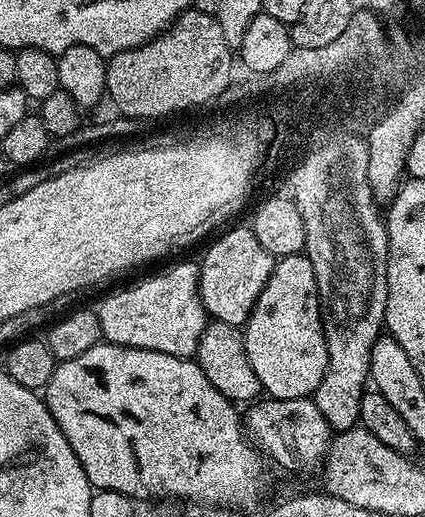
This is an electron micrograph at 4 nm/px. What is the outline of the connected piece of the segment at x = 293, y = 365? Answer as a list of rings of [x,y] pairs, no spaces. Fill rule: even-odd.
[[[304,254],[283,256],[274,263],[271,278],[243,326],[247,358],[261,383],[261,391],[274,400],[309,398],[327,370],[327,346],[321,329],[321,303],[317,300],[315,270]]]

